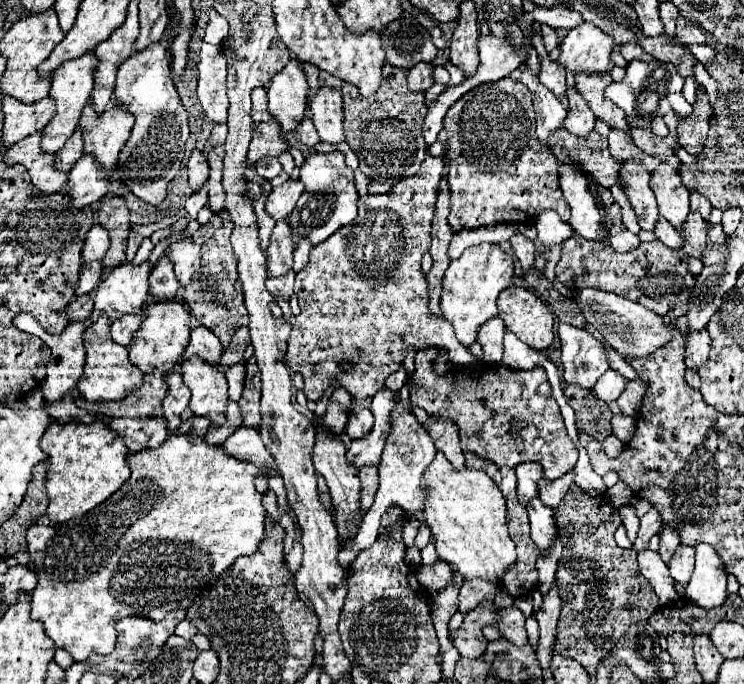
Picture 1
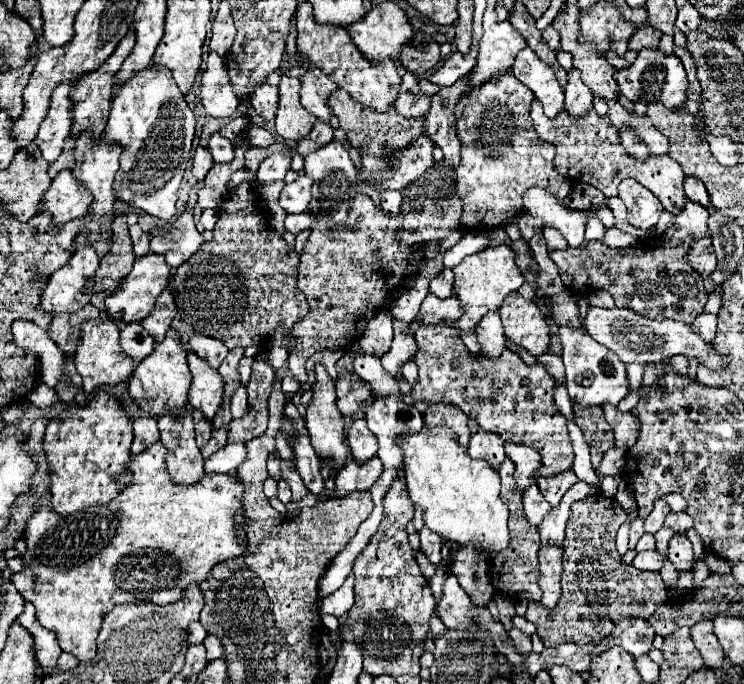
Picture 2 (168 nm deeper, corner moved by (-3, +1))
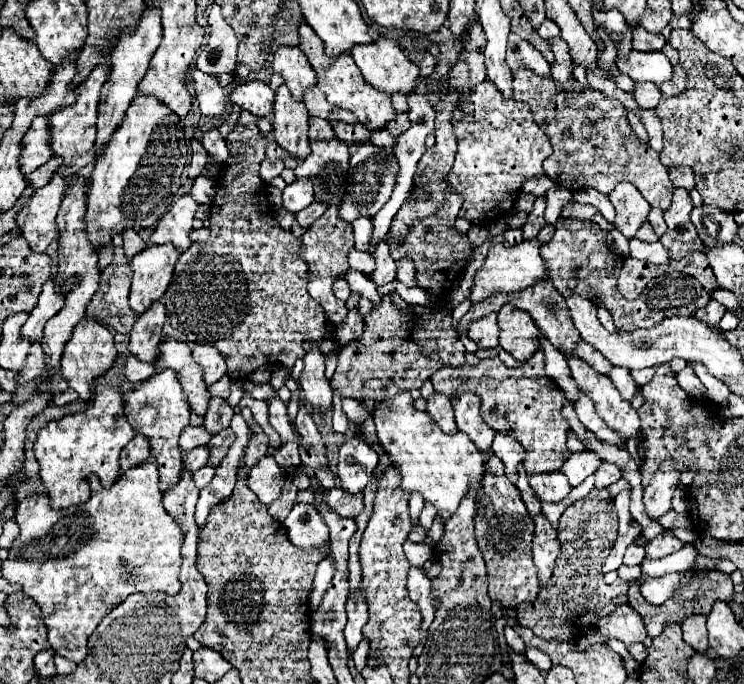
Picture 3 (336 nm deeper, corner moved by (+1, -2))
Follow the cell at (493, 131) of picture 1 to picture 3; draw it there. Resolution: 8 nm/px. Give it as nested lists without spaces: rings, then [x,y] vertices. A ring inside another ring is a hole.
[[[490,81],[478,83],[468,103],[460,103],[452,113],[452,127],[458,141],[456,159],[448,173],[448,183],[464,197],[458,217],[472,223],[486,223],[502,217],[514,207],[520,187],[532,179],[542,177],[542,161],[552,153],[546,133],[538,127],[526,103],[504,101]]]

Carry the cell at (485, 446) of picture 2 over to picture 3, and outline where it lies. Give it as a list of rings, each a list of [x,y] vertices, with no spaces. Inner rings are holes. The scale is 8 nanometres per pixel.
[[[462,393],[456,397],[450,397],[452,407],[454,407],[454,417],[456,417],[456,425],[458,431],[466,433],[480,451],[488,453],[488,449],[492,447],[492,437],[494,431],[482,421],[478,409],[480,409],[480,397],[472,395],[472,393]]]

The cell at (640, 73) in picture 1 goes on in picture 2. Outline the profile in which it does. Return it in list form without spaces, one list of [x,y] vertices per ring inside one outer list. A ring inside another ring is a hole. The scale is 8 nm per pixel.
[[[640,50],[634,64],[628,68],[622,68],[616,72],[616,82],[620,86],[620,94],[626,96],[630,102],[642,102],[642,104],[654,104],[662,102],[666,108],[680,108],[686,102],[686,70],[676,56],[666,56],[660,50]]]

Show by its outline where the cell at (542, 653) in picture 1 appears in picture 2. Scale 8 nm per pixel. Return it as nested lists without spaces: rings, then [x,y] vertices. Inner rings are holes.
[[[540,546],[540,588],[544,610],[552,612],[560,600],[560,576],[562,576],[562,546]]]

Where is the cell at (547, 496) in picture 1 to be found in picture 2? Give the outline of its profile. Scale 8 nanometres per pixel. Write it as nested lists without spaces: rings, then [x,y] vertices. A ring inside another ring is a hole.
[[[568,470],[552,478],[538,478],[538,488],[544,494],[544,498],[550,502],[550,506],[556,506],[574,482],[578,482],[578,478],[574,476],[572,470]]]

